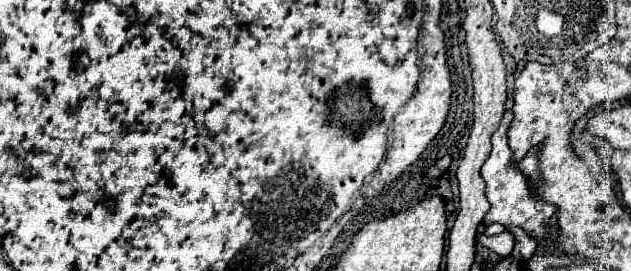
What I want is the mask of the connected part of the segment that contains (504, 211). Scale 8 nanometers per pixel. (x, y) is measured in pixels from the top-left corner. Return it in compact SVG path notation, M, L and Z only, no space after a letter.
M507 109L499 129L493 133L493 151L489 155L489 159L485 161L485 165L481 168L481 175L487 183L487 199L491 203L489 213L485 215L483 224L499 223L505 227L521 227L525 233L529 233L535 241L537 241L537 251L535 255L541 255L547 245L549 245L549 223L553 219L553 215L557 213L557 207L535 197L535 193L531 193L527 177L517 169L517 165L511 165L513 161L513 153L511 147L507 145L507 129L513 121L513 111Z

